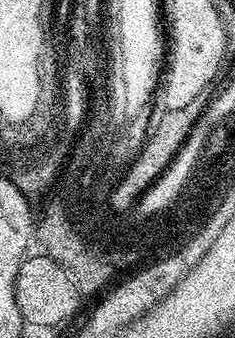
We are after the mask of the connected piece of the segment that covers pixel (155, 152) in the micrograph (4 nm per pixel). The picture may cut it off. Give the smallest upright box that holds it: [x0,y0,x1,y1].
[107,95,207,211]

